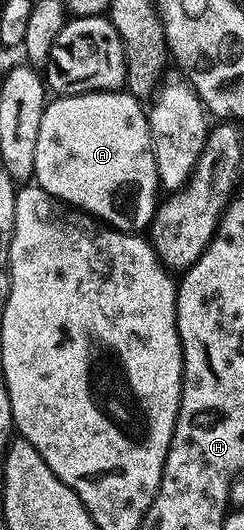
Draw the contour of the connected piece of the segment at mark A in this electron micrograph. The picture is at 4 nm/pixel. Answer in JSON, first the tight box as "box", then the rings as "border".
{"box":[33,90,159,234],"border":[[[125,90],[86,92],[84,96],[50,99],[39,122],[39,138],[35,142],[33,176],[36,183],[49,195],[74,209],[84,210],[90,217],[114,229],[130,234],[148,229],[159,207],[159,181],[149,118],[141,104],[138,97]]]}

